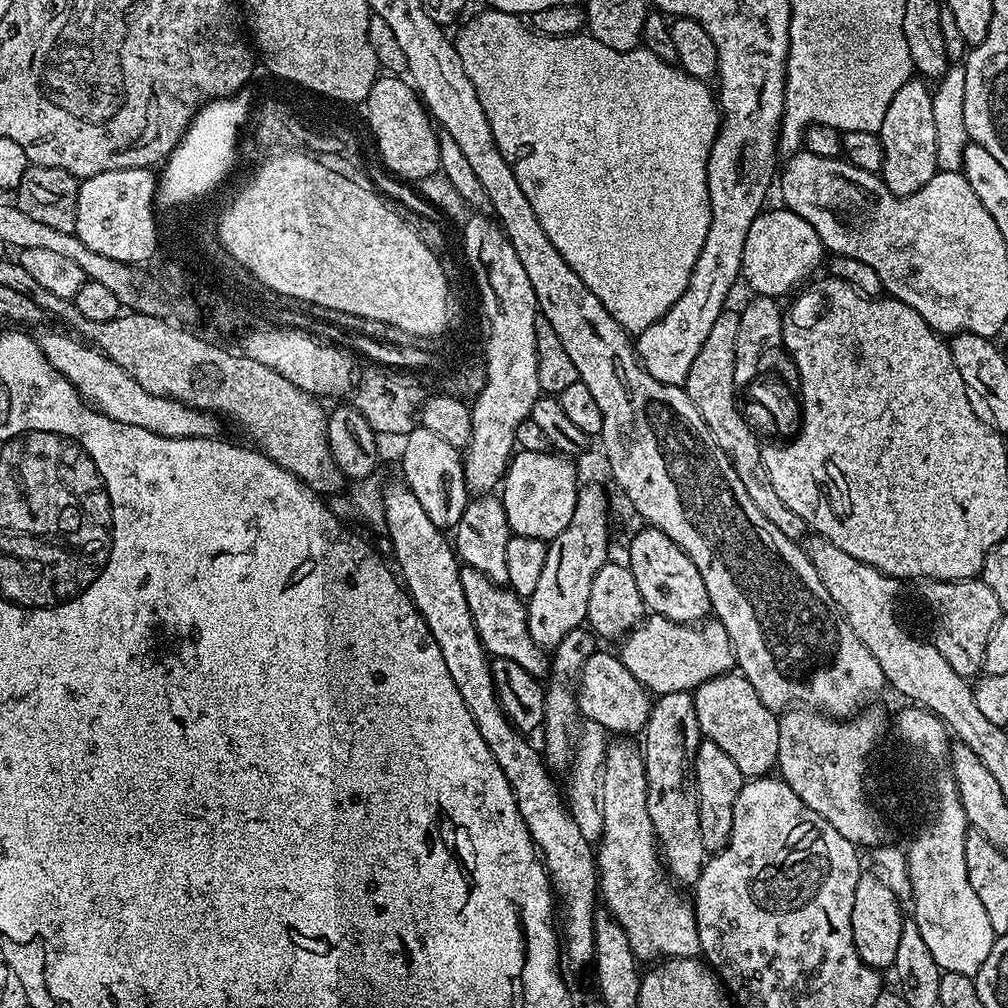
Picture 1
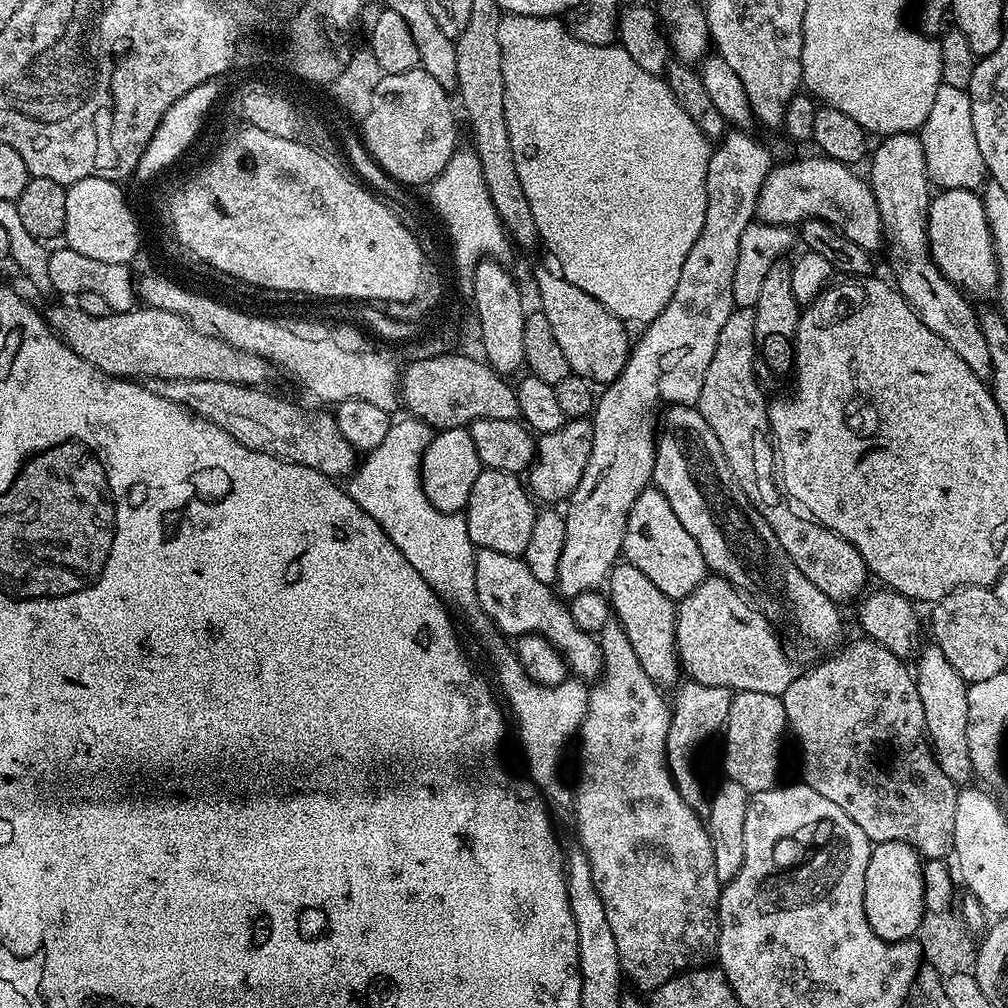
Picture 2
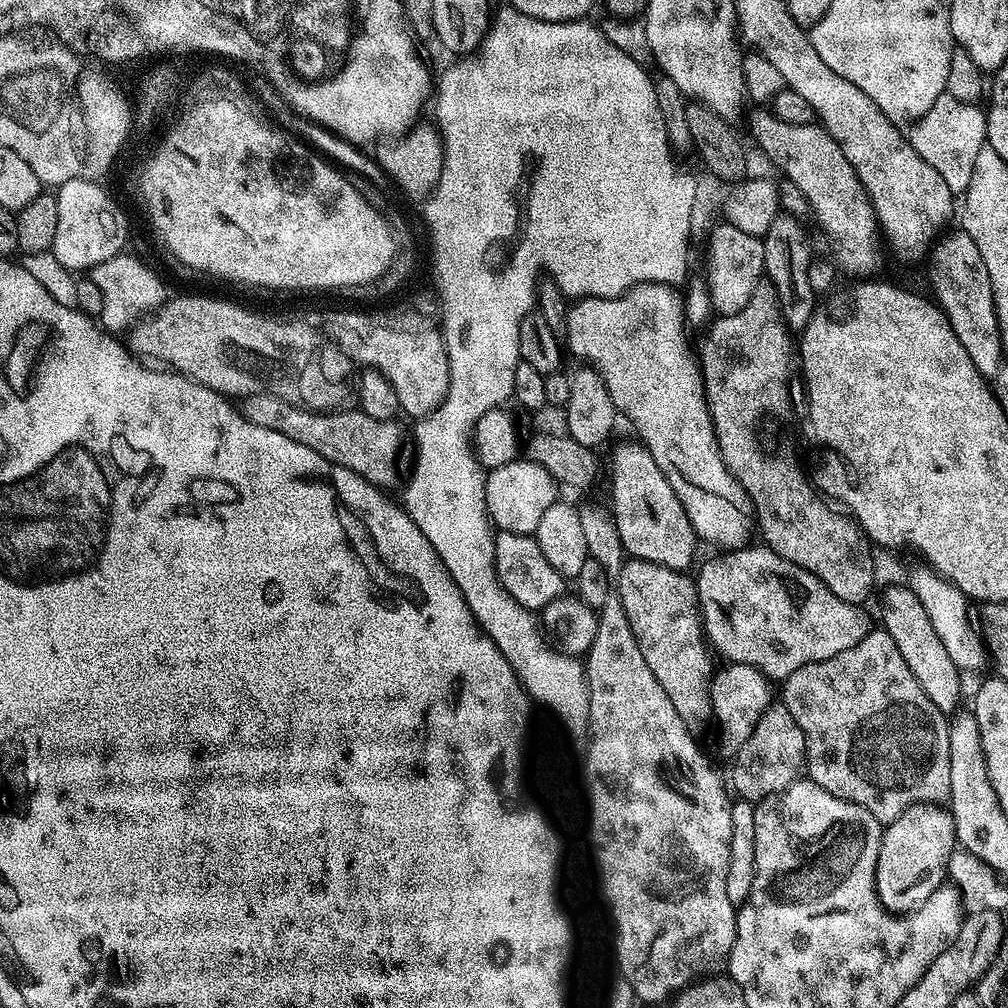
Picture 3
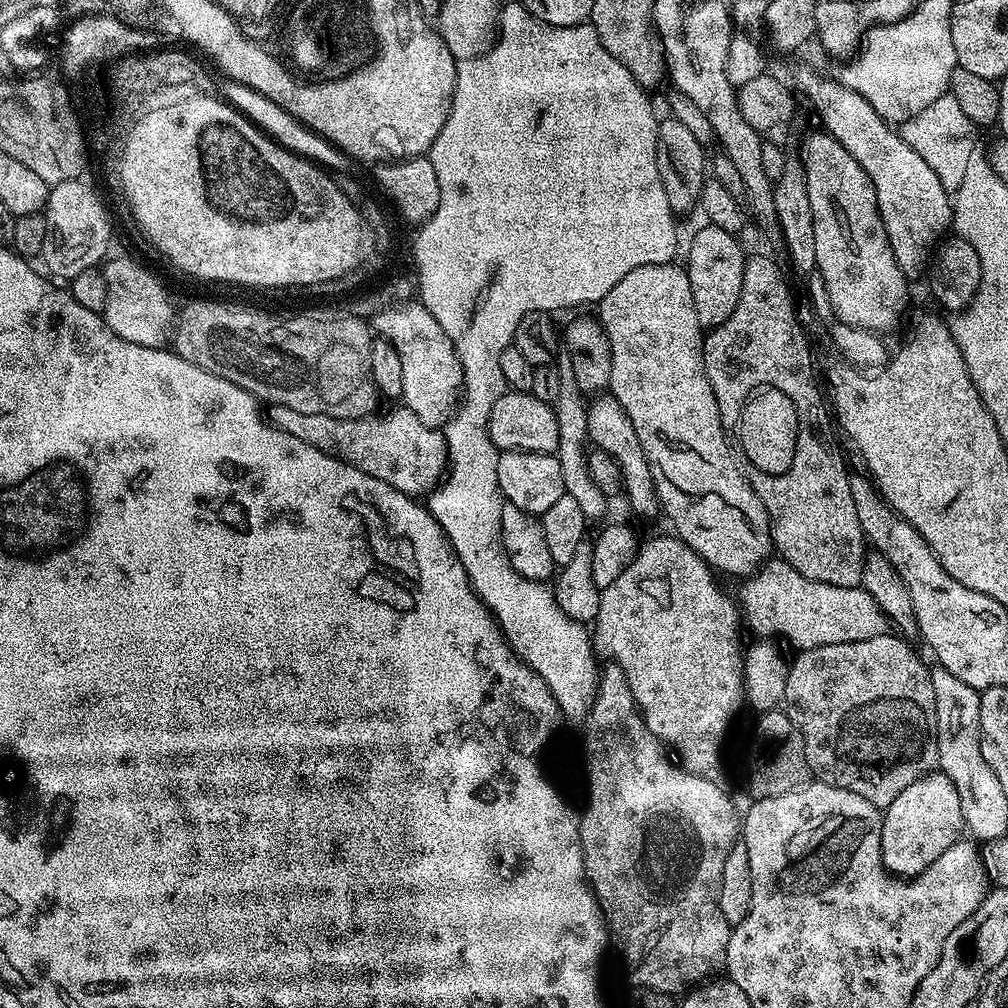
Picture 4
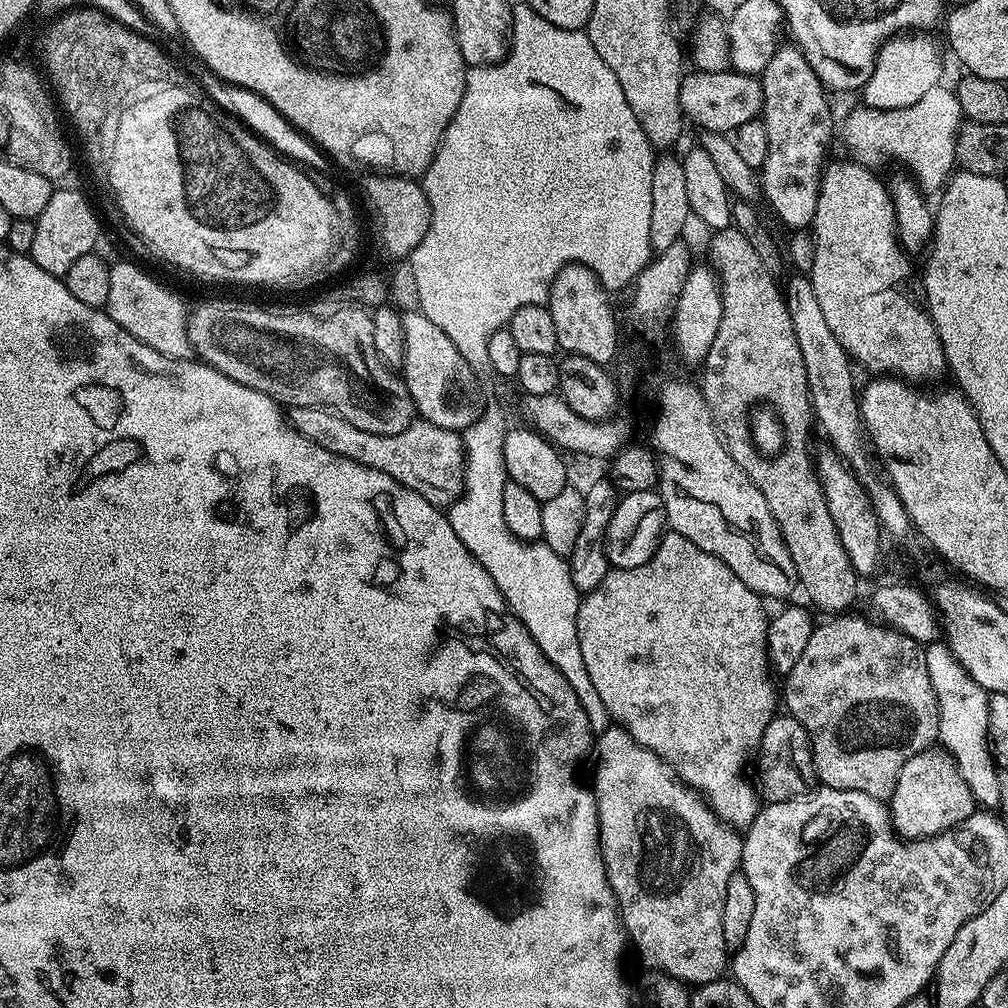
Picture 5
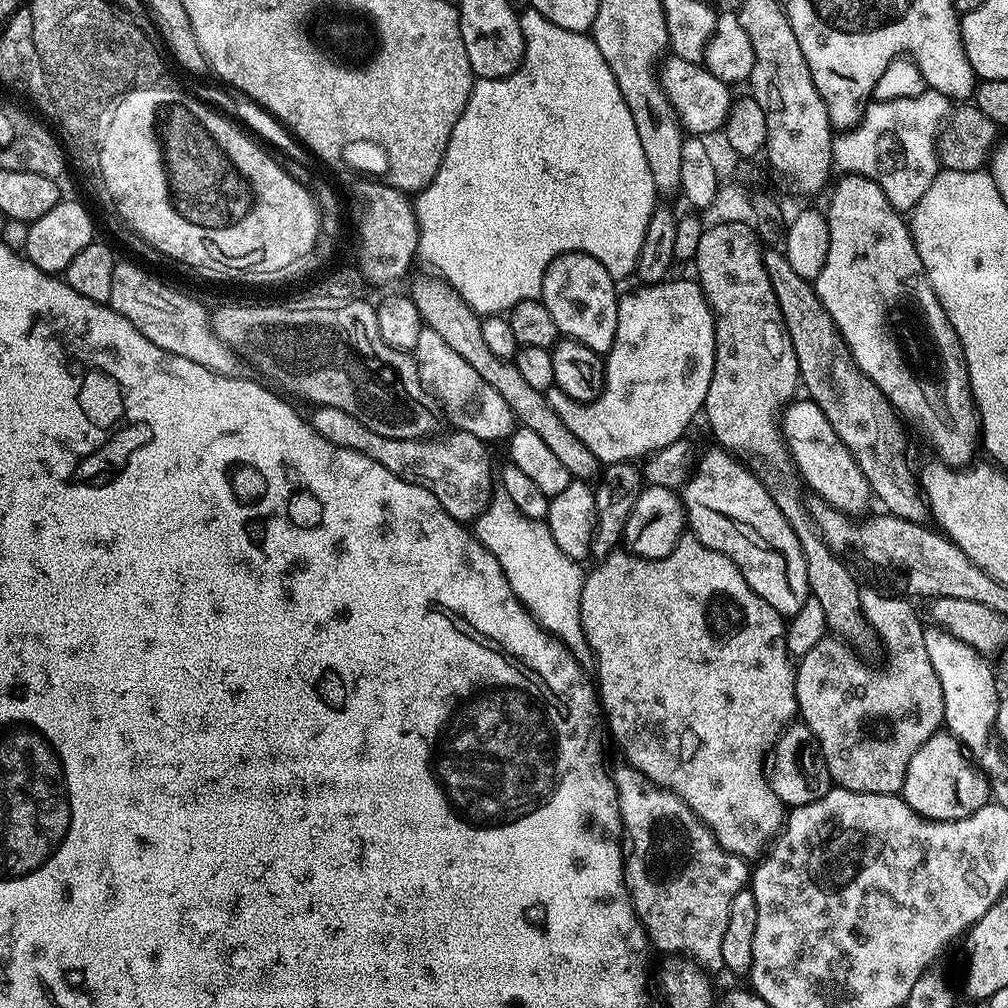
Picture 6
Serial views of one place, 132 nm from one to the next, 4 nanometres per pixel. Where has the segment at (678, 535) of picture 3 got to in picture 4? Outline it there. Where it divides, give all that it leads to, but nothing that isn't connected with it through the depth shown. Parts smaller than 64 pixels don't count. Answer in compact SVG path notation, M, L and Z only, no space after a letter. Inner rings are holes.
M611 395L599 397L598 404L588 409L588 438L595 447L601 448L620 467L620 483L623 495L628 495L628 504L640 516L652 516L661 511L660 499L654 486L654 478L650 474L650 462L646 462L646 454L642 450L642 442L638 442L638 434L626 418L626 410L613 400Z

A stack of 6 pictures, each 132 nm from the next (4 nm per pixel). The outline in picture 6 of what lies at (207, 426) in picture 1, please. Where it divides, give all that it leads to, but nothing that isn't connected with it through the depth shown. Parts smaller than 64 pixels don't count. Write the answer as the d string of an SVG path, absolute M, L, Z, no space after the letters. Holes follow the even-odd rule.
M326 406L317 407L313 412L316 413L310 416L310 423L315 432L322 434L322 438L334 442L334 446L366 454L366 458L374 458L374 462L386 466L390 474L430 490L430 494L434 494L434 498L442 502L446 514L450 514L455 520L475 521L492 500L494 468L492 472L492 460L488 457L489 445L474 438L474 434L452 430L449 431L449 436L441 435L439 438L386 438L370 426L358 422L354 414L346 414L346 410Z

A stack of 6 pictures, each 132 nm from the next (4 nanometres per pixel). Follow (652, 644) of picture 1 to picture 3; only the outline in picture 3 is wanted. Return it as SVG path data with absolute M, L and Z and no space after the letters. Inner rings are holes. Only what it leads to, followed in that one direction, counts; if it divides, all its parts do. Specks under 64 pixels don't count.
M767 546L752 547L734 548L720 554L724 556L710 557L694 576L704 635L711 651L717 657L720 655L721 661L752 666L769 681L783 682L794 670L810 662L834 658L834 654L842 654L842 650L850 650L850 646L862 642L870 630L863 607L842 602L814 574L802 570L802 566L794 566L794 562L786 562L786 558L774 554Z

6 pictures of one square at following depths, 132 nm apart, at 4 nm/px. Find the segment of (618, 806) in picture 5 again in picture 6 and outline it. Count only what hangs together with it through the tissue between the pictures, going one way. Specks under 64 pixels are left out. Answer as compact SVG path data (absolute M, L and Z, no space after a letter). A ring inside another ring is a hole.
M624 767L615 769L614 779L620 799L620 821L626 833L626 844L627 840L629 844L624 861L624 877L636 914L643 921L655 951L657 948L663 954L687 954L702 968L715 974L724 968L722 938L726 935L726 922L730 922L730 902L734 902L734 894L741 892L749 883L749 861L727 852L716 841L716 835L673 792L659 788L637 768Z

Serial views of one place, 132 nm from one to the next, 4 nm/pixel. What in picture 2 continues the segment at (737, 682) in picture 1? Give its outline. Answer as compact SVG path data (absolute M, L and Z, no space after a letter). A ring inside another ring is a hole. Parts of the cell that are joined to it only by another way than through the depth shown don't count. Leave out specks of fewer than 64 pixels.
M736 692L730 702L730 714L722 729L724 736L724 773L738 782L748 793L777 787L780 776L780 755L784 752L784 735L790 729L784 701L774 694Z

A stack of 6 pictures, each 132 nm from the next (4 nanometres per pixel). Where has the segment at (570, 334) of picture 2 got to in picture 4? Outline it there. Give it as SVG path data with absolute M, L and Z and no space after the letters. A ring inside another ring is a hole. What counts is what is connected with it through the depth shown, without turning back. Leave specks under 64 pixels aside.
M673 262L638 266L600 300L598 319L606 338L610 338L608 387L612 399L626 410L626 418L634 425L638 442L642 442L663 515L668 515L669 522L676 527L675 535L689 544L717 573L746 578L773 555L768 512L752 489L751 479L736 469L736 460L728 449L718 402L704 369L706 332L698 322L698 310L694 310L688 273L678 265Z

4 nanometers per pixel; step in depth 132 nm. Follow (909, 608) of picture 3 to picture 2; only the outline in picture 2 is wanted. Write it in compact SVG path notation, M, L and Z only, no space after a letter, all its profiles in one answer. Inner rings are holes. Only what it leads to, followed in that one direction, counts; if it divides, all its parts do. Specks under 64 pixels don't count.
M935 642L919 649L915 657L914 675L918 686L918 698L922 698L922 710L926 714L926 730L932 741L932 752L936 755L938 766L942 766L942 774L950 778L957 786L964 786L973 779L970 746L966 742L966 694L968 683L950 666L946 654Z

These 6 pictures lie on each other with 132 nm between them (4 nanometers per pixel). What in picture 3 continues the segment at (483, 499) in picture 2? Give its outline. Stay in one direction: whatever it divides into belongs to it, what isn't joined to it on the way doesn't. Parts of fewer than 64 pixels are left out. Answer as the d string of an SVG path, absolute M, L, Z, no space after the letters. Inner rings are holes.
M517 458L506 462L506 466L491 469L484 477L484 489L488 519L499 531L523 536L536 533L542 514L546 514L546 510L558 500L555 478L541 464L527 458Z

